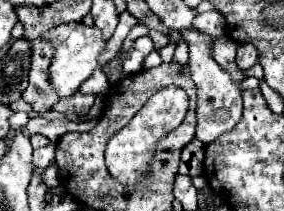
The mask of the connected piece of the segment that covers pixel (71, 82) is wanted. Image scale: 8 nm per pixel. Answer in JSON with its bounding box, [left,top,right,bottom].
[45,23,105,97]

